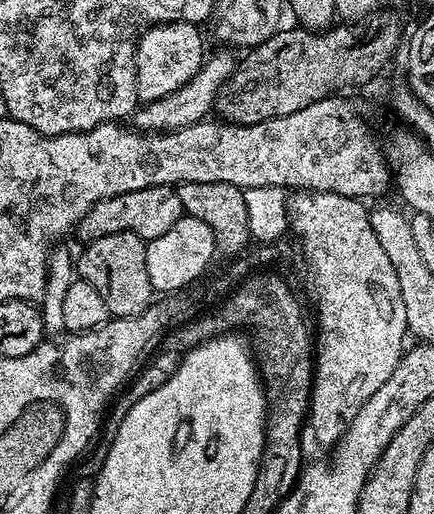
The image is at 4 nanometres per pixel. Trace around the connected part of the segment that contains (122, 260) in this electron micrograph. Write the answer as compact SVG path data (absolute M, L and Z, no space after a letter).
M113 233L89 242L85 248L76 257L77 276L96 287L111 318L135 317L152 304L156 294L148 279L146 242L142 238L135 233Z

